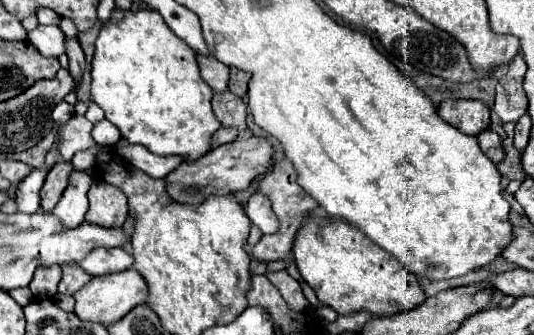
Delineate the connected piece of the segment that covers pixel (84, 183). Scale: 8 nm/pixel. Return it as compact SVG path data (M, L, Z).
M71 170L69 174L69 186L65 188L63 198L59 200L59 204L55 206L53 214L61 218L61 222L67 228L75 228L85 220L85 212L89 208L87 202L87 190L93 182L91 172L83 172L83 170Z

